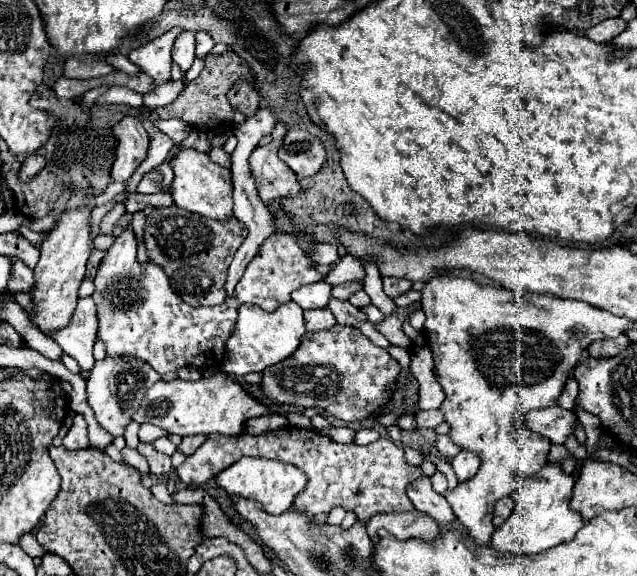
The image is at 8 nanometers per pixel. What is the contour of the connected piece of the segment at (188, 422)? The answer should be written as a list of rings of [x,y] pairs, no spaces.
[[[218,372],[214,376],[202,378],[198,382],[156,382],[142,402],[142,408],[134,414],[134,422],[154,424],[170,434],[192,436],[192,434],[224,434],[238,436],[244,430],[244,422],[258,416],[272,414],[270,406],[252,398],[236,380],[228,374]]]

